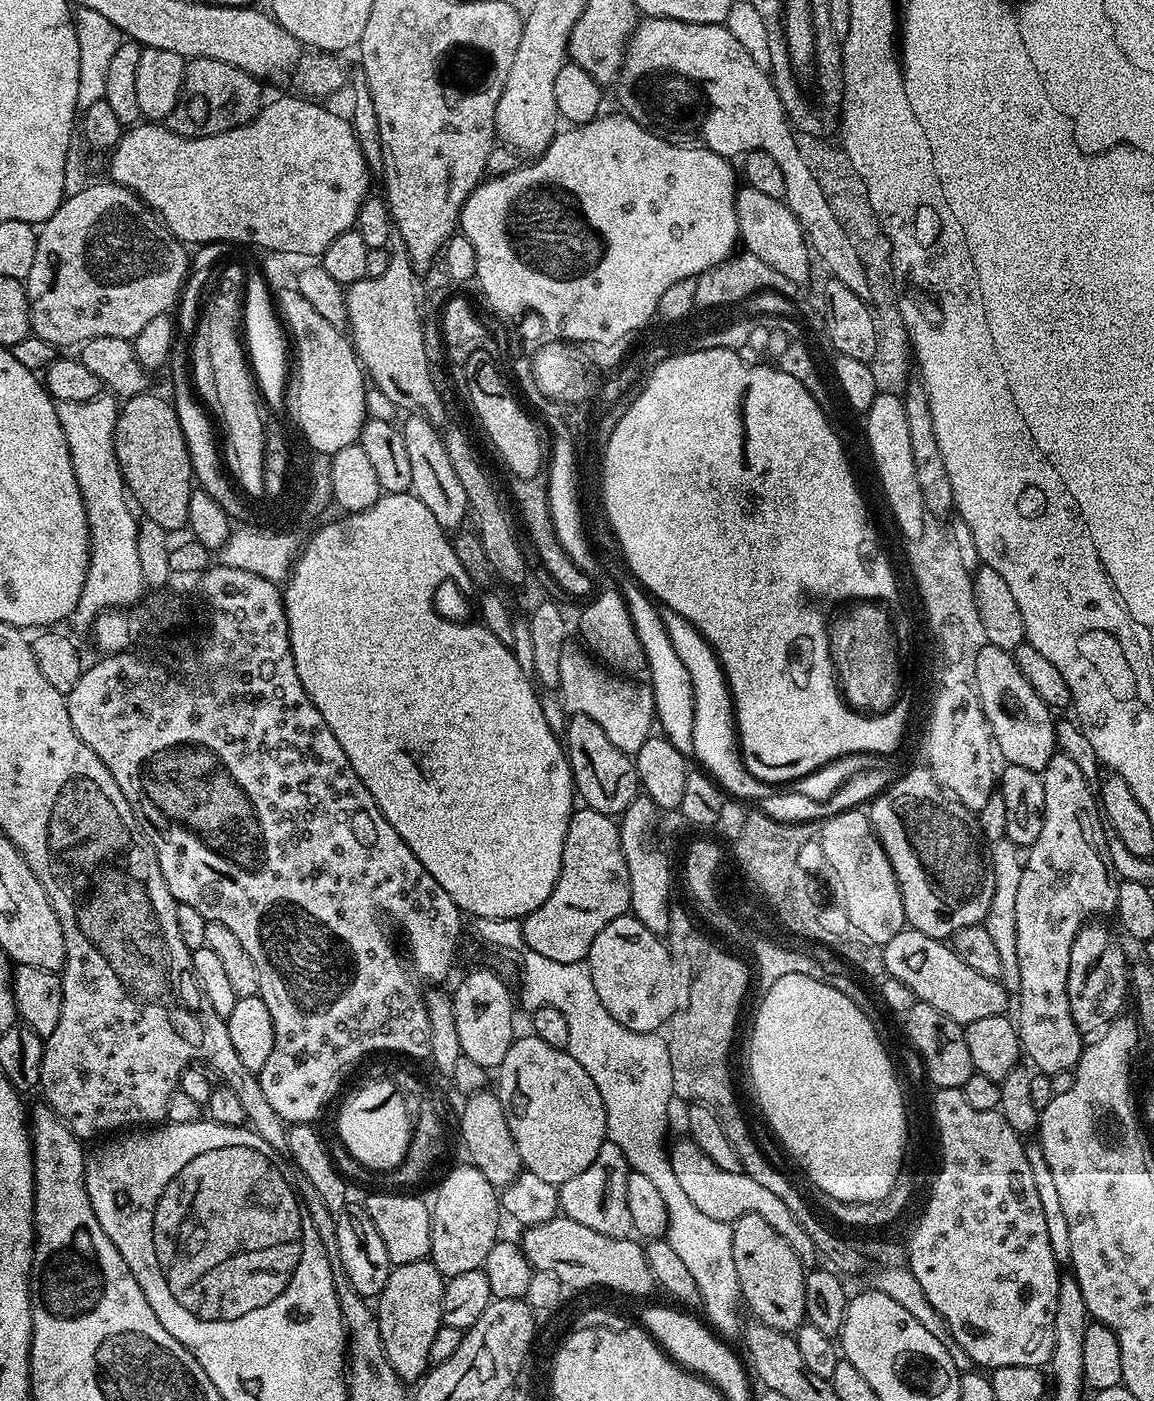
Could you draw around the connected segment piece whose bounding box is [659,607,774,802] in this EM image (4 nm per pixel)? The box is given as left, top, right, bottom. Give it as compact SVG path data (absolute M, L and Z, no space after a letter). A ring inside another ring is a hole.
M673 608L659 609L666 634L670 634L670 646L674 646L682 666L690 674L694 690L694 750L692 756L700 759L699 767L707 772L729 797L759 802L774 793L773 785L760 780L744 765L744 757L738 743L736 710L732 707L732 691L728 689L728 679L716 651L708 645L706 639L689 620L682 618ZM732 795L732 796L731 796Z

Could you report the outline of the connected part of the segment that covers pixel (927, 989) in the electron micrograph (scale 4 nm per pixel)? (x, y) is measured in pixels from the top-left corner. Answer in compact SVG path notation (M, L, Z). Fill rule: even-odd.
M905 926L890 938L890 942L883 944L883 949L885 973L904 983L919 1003L942 1010L942 1014L946 1014L946 1018L954 1018L954 1022L966 1026L982 1018L1003 1016L1009 1011L1010 994L1003 983L986 978L986 974L978 974L978 970L966 966L966 962L962 962L956 951L943 940L935 940L916 928Z

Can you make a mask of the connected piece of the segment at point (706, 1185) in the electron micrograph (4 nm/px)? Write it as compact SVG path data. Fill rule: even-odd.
M683 1139L676 1145L671 1145L668 1161L670 1166L674 1166L674 1175L678 1177L682 1190L690 1198L690 1202L694 1202L694 1206L698 1206L698 1210L702 1210L702 1214L707 1214L710 1218L718 1218L718 1222L727 1224L732 1224L746 1214L758 1214L758 1218L762 1218L762 1222L774 1226L774 1230L778 1230L778 1234L782 1238L786 1238L786 1242L790 1242L790 1246L801 1264L812 1266L817 1263L817 1250L813 1242L810 1242L809 1235L798 1226L797 1219L786 1210L785 1203L777 1195L773 1195L772 1191L767 1191L760 1183L745 1176L742 1171L722 1170L722 1166L710 1162L710 1158L706 1158L706 1154L702 1154L702 1150L692 1139Z

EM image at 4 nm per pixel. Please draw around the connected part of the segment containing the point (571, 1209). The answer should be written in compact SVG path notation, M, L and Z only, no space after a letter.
M605 1139L598 1150L598 1158L582 1170L582 1174L574 1174L574 1178L559 1185L560 1212L569 1216L581 1226L590 1226L590 1230L598 1230L598 1234L606 1234L610 1238L629 1239L633 1235L630 1222L630 1202L626 1202L626 1178L629 1174L626 1154L614 1146L614 1142Z

